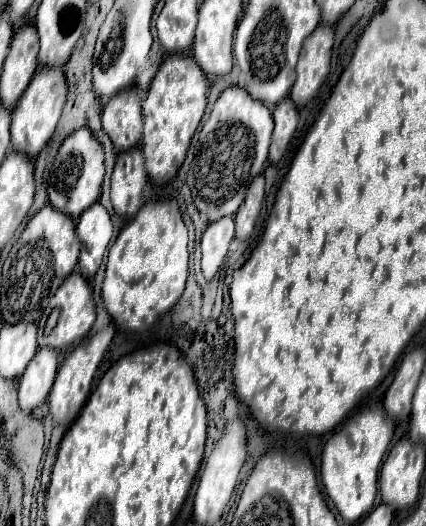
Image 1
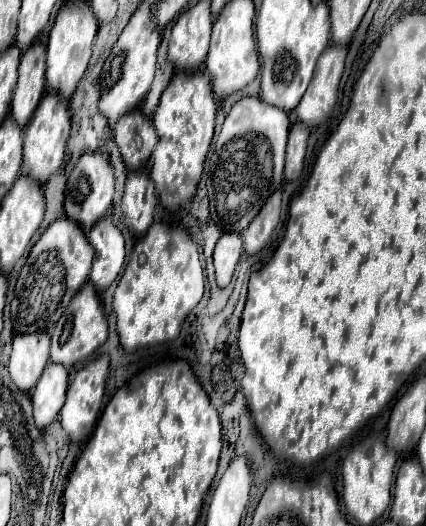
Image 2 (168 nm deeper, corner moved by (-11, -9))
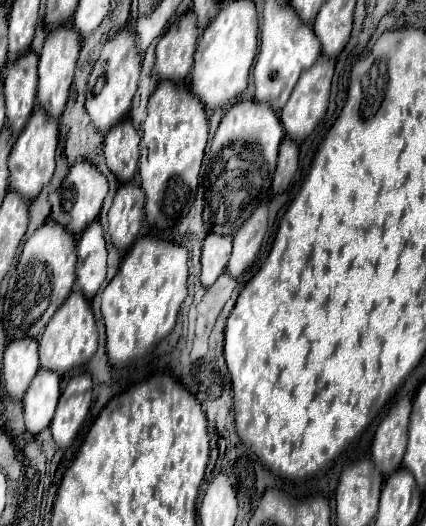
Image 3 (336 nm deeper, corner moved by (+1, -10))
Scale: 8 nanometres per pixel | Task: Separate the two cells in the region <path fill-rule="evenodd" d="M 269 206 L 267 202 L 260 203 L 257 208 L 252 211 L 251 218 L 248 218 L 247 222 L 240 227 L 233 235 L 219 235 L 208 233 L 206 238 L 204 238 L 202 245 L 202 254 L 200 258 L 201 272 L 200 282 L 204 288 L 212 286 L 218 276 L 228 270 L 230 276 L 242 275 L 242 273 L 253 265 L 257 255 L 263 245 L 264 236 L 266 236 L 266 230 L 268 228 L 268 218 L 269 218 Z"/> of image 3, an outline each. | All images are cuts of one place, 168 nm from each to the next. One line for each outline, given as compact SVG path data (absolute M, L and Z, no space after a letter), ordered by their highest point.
M267 202L260 203L252 211L251 218L233 234L233 248L227 264L230 276L242 275L242 273L253 265L263 245L264 236L268 228L269 206Z
M208 233L202 245L200 258L200 282L204 288L212 286L218 276L227 270L230 253L233 248L233 235Z

